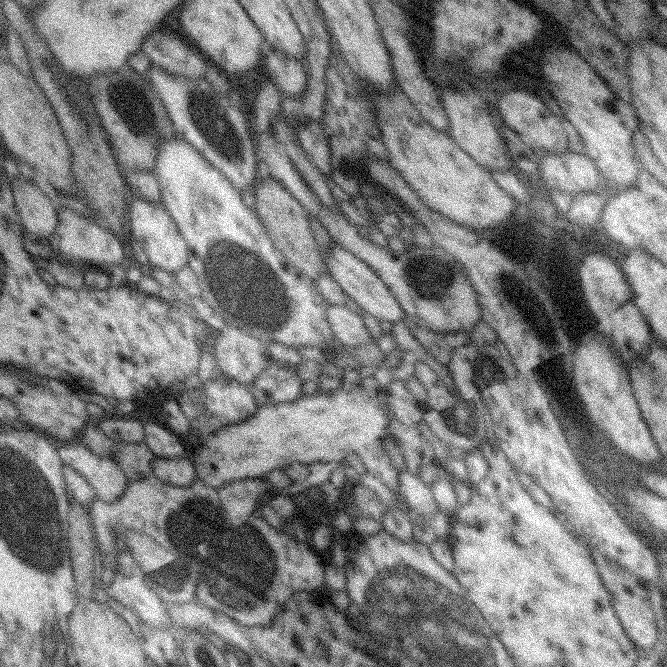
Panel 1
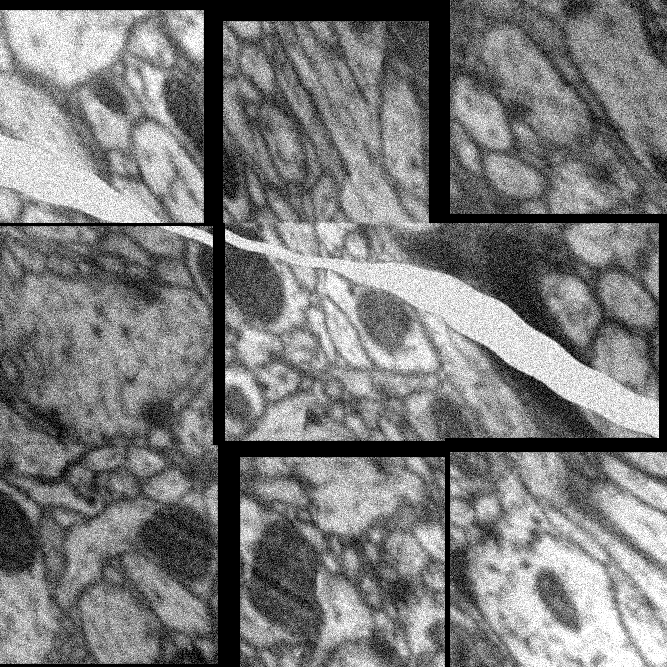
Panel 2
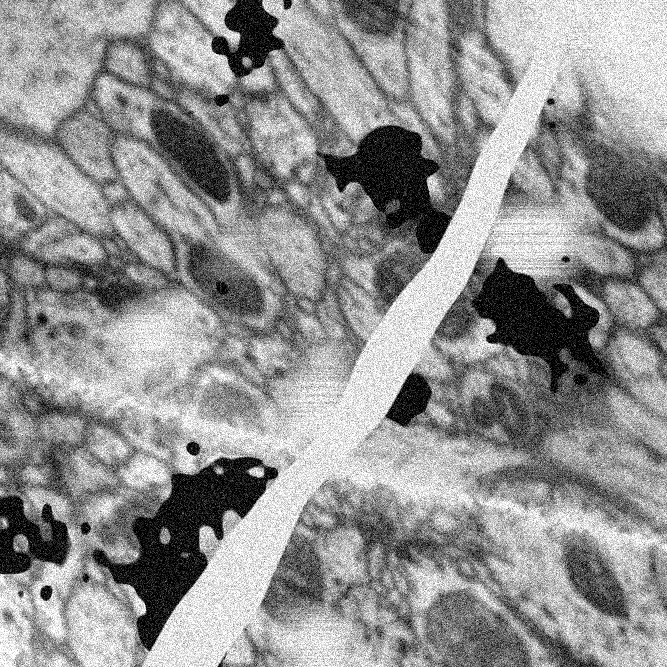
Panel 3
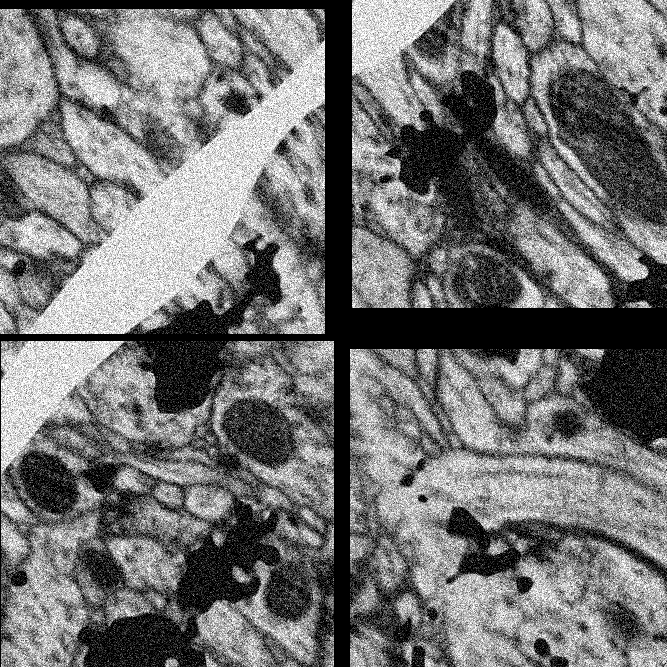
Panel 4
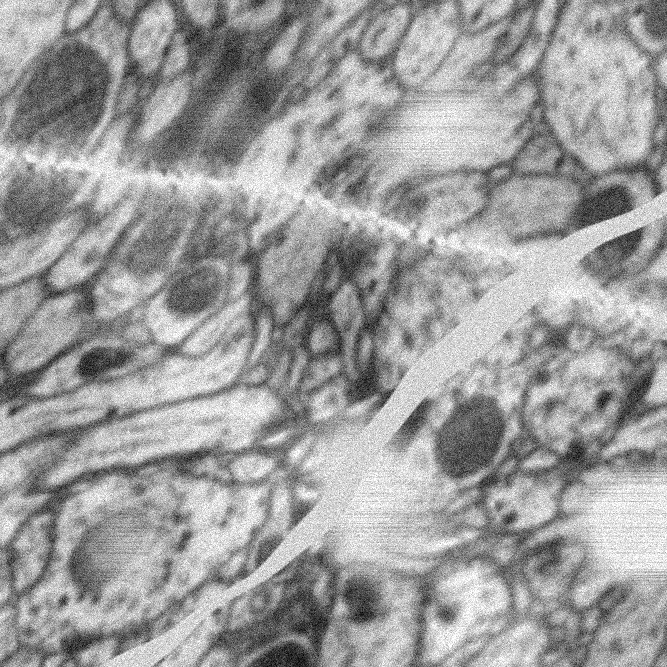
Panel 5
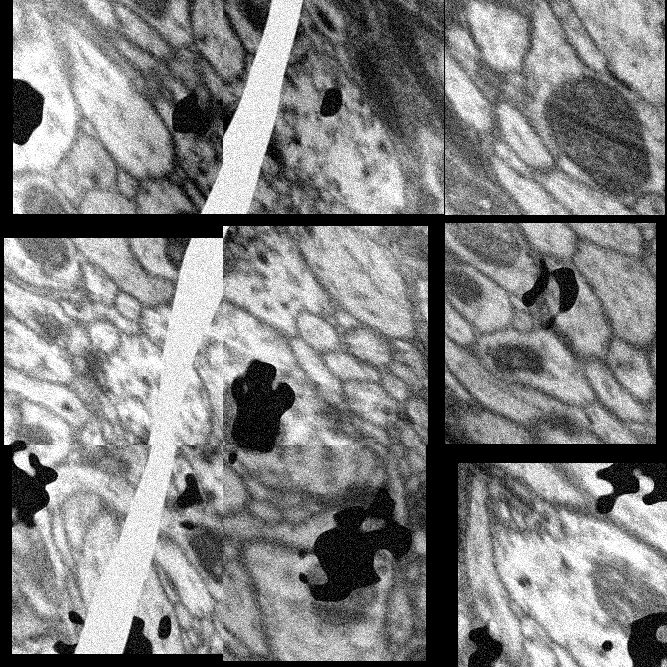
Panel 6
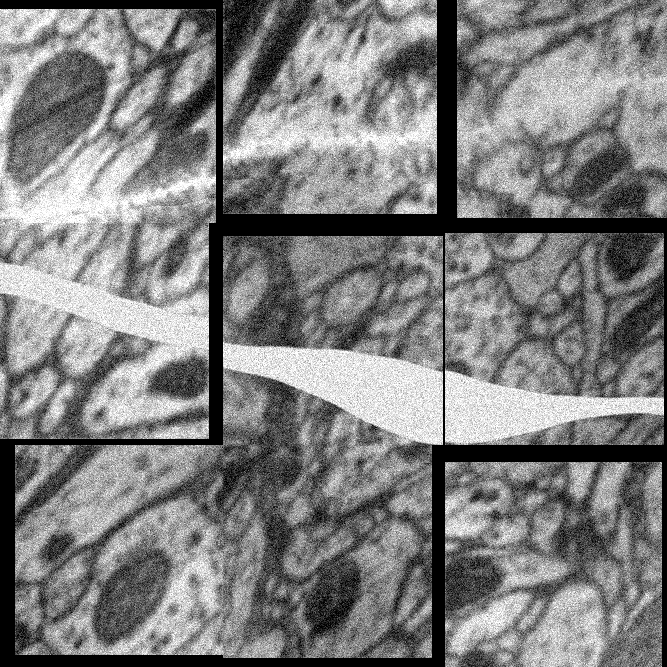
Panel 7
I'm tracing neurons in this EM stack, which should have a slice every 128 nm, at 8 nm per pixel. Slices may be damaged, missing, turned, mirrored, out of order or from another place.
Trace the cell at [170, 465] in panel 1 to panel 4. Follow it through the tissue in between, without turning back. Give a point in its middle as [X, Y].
[209, 504]

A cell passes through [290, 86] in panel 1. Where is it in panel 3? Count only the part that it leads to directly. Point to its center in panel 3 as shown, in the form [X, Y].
[255, 77]

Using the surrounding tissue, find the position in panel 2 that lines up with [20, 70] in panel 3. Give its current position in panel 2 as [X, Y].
[49, 46]

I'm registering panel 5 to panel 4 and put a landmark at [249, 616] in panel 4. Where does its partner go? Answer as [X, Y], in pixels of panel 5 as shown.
[496, 631]

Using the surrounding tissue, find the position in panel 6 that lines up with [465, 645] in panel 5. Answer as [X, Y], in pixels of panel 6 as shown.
[241, 643]

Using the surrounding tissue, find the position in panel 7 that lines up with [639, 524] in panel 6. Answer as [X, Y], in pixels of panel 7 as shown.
[108, 515]

